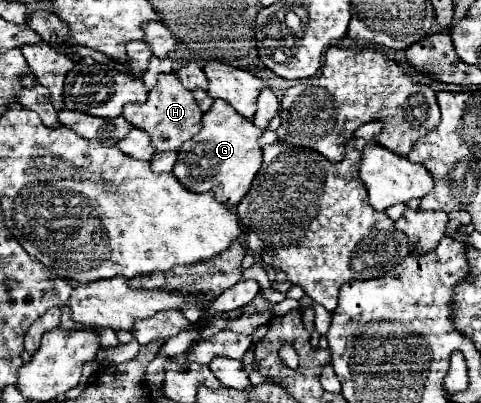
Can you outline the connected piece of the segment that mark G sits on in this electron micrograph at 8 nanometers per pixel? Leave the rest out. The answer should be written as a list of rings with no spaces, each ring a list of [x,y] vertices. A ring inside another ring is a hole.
[[[214,99],[210,111],[202,117],[202,131],[180,147],[174,177],[186,189],[192,189],[196,193],[212,189],[216,201],[234,207],[246,195],[252,179],[262,165],[262,149],[258,145],[260,137],[262,131],[256,129],[250,119],[240,117],[228,103]]]

